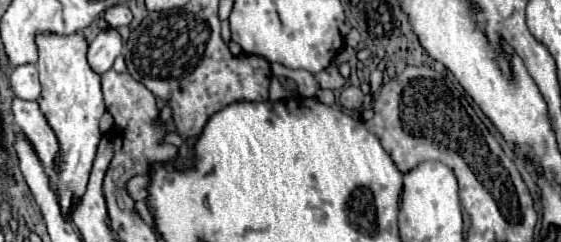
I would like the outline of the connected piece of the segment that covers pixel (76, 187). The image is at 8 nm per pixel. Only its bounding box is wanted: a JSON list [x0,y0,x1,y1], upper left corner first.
[35,32,105,220]

